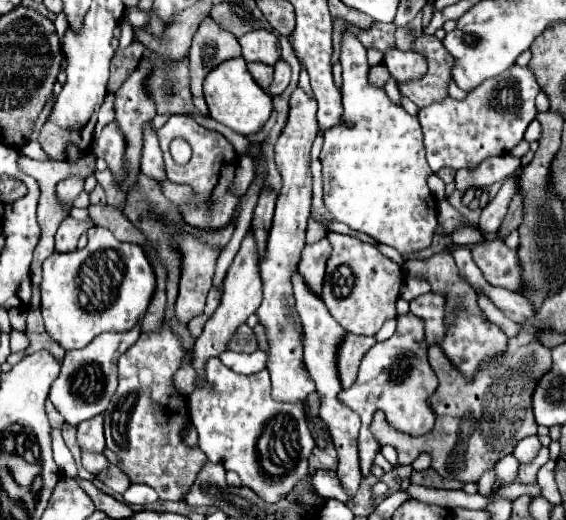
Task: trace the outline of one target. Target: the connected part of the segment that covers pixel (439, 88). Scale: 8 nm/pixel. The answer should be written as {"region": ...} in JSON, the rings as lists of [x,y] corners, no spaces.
{"region":[[[427,34],[417,36],[411,50],[419,52],[427,60],[429,70],[419,80],[397,82],[397,88],[419,108],[431,106],[433,102],[443,102],[449,96],[449,82],[453,78],[451,70],[455,66],[455,58],[443,48],[443,44],[435,36]]]}

